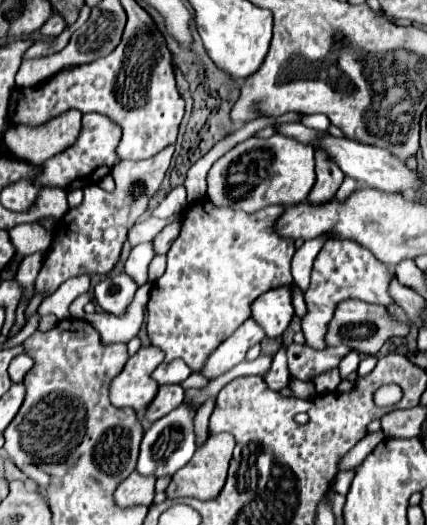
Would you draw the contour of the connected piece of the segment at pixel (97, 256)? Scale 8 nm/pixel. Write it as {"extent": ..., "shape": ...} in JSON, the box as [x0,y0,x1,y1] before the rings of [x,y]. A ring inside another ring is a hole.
{"extent":[33,145,175,297],"shape":[[[175,145],[165,147],[161,153],[157,153],[151,159],[143,161],[119,161],[113,167],[115,177],[115,191],[107,193],[98,184],[88,185],[83,188],[85,197],[81,205],[75,209],[69,209],[59,221],[57,227],[53,227],[53,241],[45,253],[43,267],[35,279],[33,295],[49,297],[57,291],[57,287],[77,275],[107,275],[115,269],[121,257],[123,243],[127,241],[127,233],[133,227],[133,219],[137,221],[147,205],[153,193],[159,189],[165,171],[169,167],[171,155],[175,151]]]}

